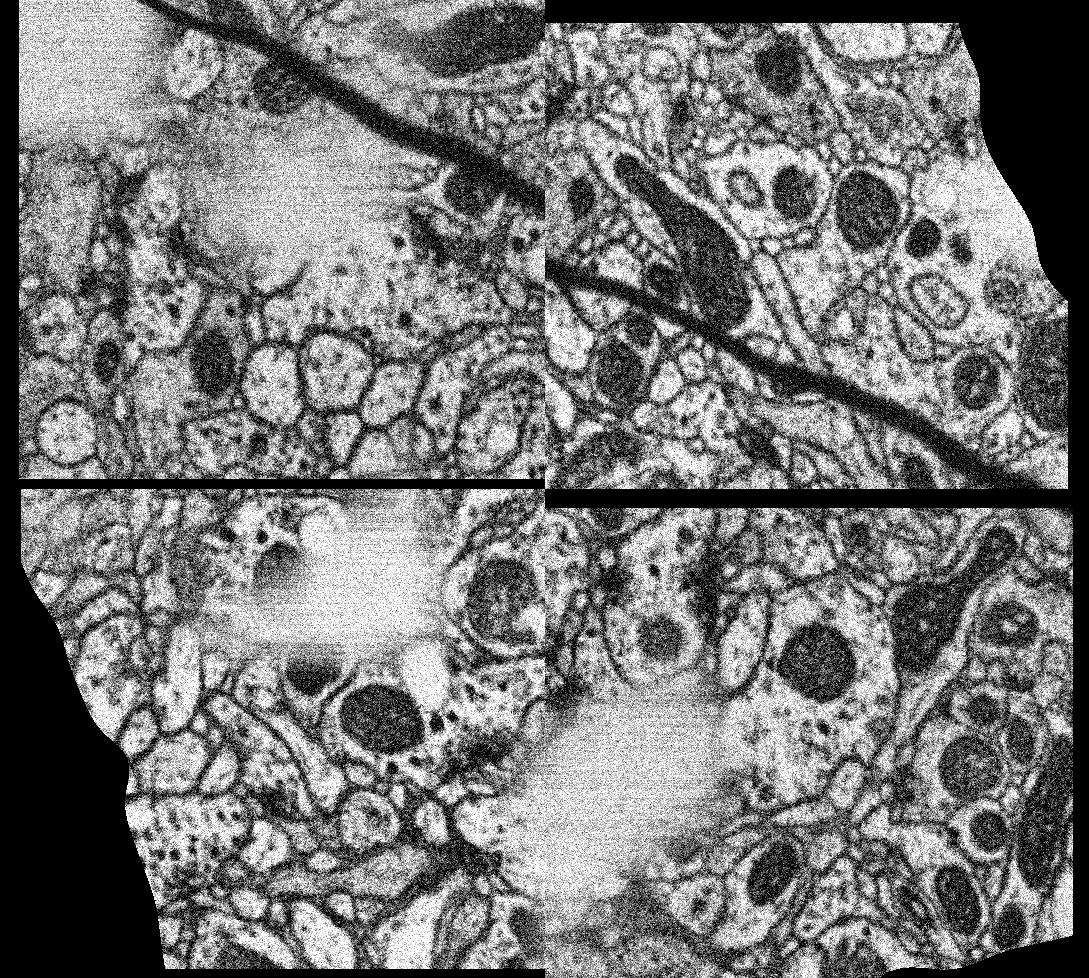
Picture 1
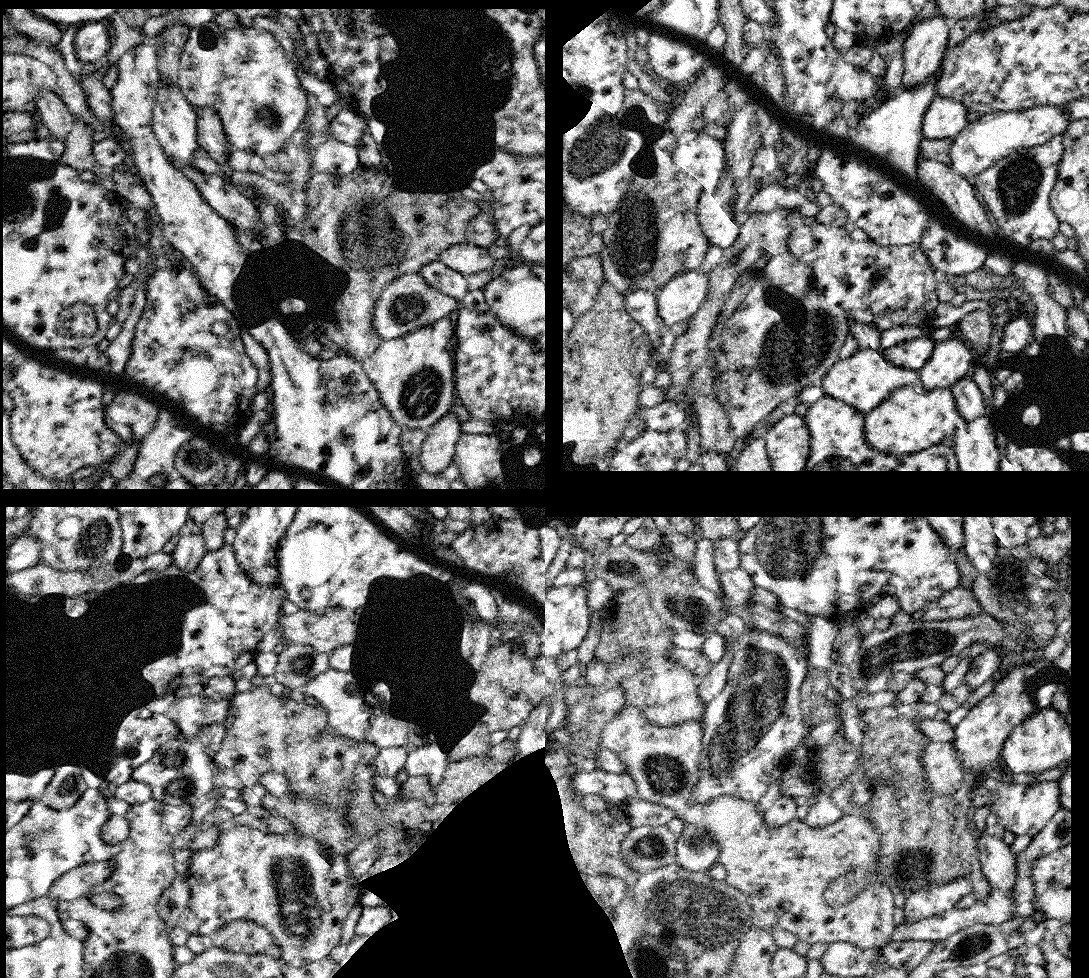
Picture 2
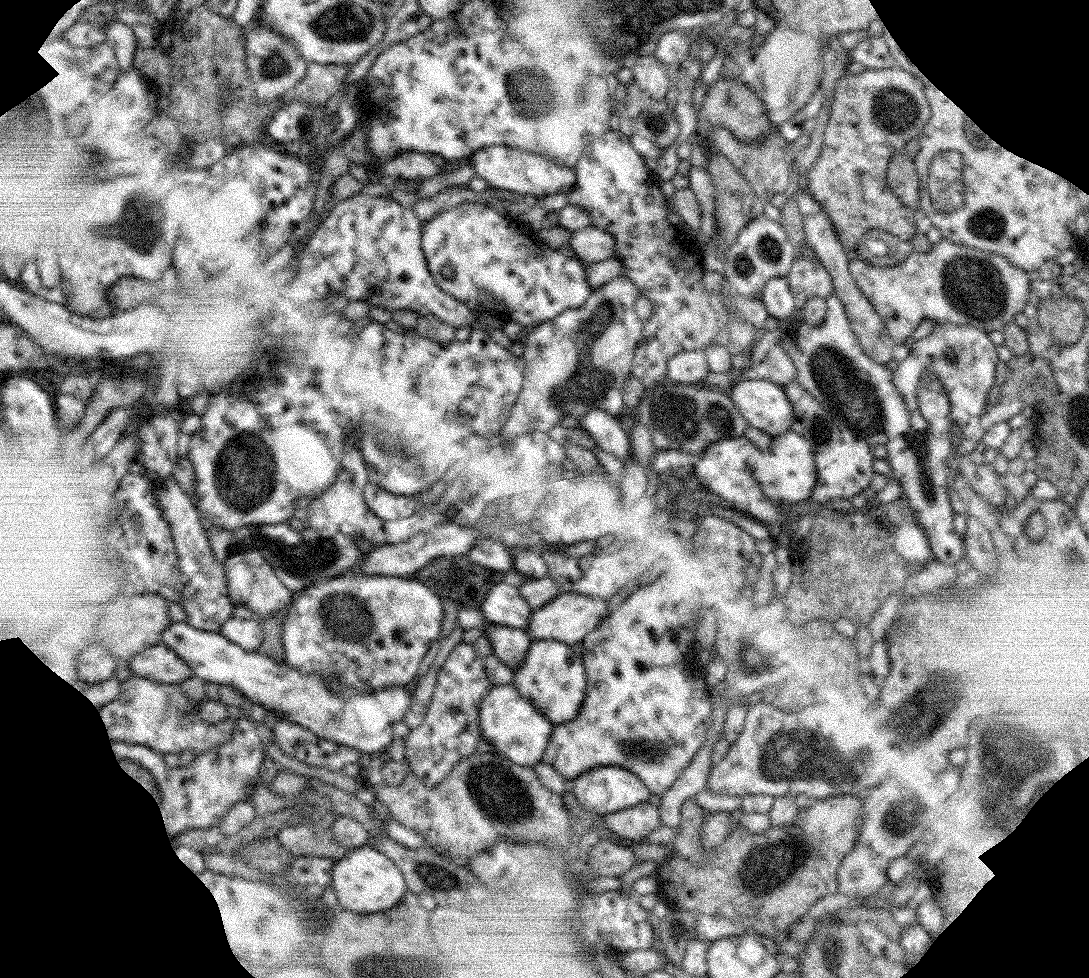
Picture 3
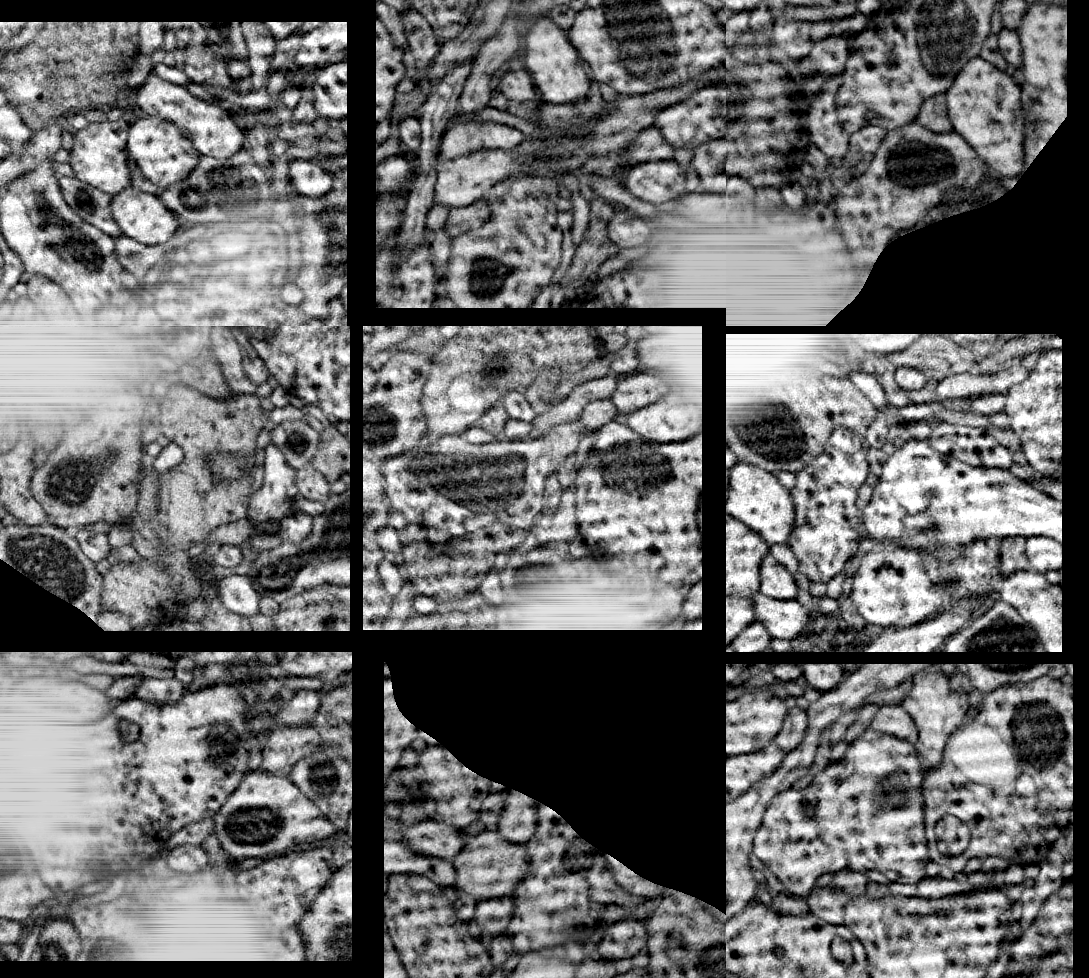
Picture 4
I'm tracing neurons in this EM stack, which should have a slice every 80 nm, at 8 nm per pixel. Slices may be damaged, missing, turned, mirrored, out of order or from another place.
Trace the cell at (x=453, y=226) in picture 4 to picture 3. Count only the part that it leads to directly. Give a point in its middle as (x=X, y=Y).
(x=127, y=292)

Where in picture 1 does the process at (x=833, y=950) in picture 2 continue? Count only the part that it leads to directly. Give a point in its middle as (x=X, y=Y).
(x=588, y=58)

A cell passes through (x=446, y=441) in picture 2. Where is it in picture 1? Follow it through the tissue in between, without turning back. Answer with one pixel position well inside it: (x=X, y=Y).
(x=844, y=790)

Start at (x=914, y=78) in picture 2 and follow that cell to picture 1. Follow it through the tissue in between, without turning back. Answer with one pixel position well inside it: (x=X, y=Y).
(x=143, y=731)

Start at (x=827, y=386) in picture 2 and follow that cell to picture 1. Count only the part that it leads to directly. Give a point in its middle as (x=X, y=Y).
(x=271, y=385)

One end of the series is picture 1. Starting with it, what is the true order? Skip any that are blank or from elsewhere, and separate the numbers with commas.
1, 3, 4, 2

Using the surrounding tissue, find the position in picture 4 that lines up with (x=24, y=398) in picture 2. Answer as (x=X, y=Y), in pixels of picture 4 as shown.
(x=816, y=793)

